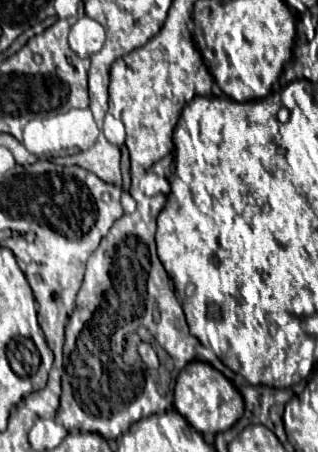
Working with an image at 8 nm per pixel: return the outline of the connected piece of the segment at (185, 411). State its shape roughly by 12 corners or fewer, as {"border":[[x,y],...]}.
{"border":[[189,362],[175,410],[201,434],[225,432],[245,412],[211,364]]}

